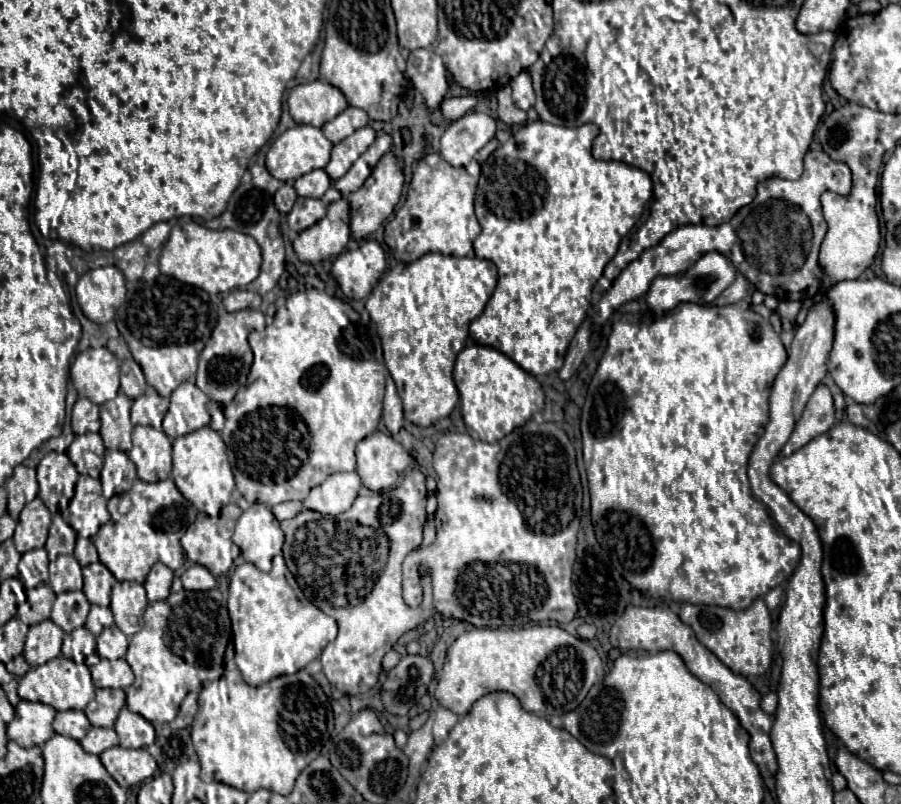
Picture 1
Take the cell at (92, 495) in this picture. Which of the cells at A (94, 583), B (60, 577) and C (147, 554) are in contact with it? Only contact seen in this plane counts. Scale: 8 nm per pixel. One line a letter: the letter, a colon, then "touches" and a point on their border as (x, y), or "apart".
A: apart
B: apart
C: touches (108, 521)

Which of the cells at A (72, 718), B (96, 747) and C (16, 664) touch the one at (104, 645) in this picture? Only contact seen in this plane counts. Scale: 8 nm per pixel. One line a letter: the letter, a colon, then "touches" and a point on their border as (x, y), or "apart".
A: apart
B: apart
C: apart

